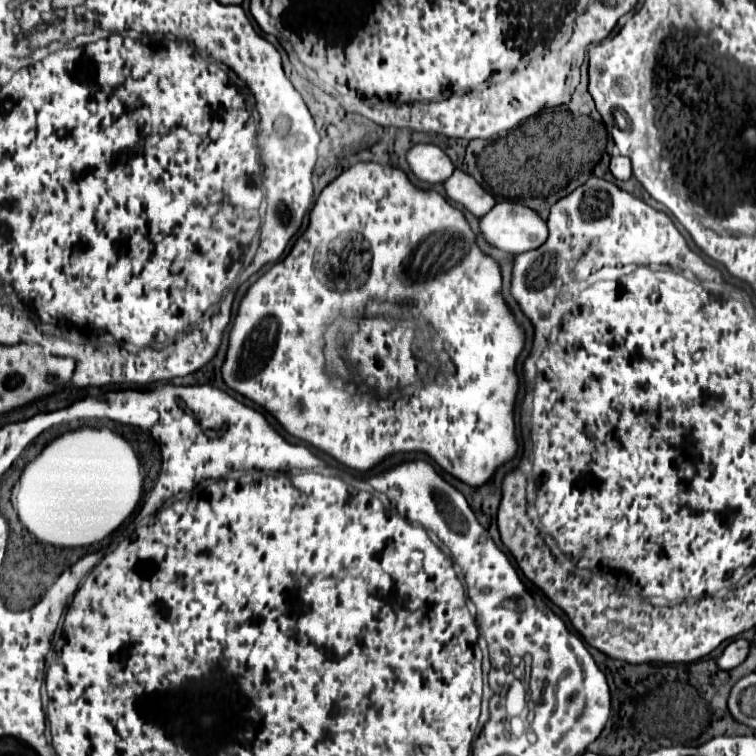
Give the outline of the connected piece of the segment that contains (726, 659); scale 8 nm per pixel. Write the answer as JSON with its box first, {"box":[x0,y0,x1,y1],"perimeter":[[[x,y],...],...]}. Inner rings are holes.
{"box":[717,638,751,670],"perimeter":[[[743,638],[733,640],[733,642],[725,648],[725,652],[721,654],[721,658],[717,660],[719,668],[723,668],[723,670],[731,670],[731,668],[739,666],[739,664],[749,656],[749,648],[751,648],[749,640],[743,640]]]}

